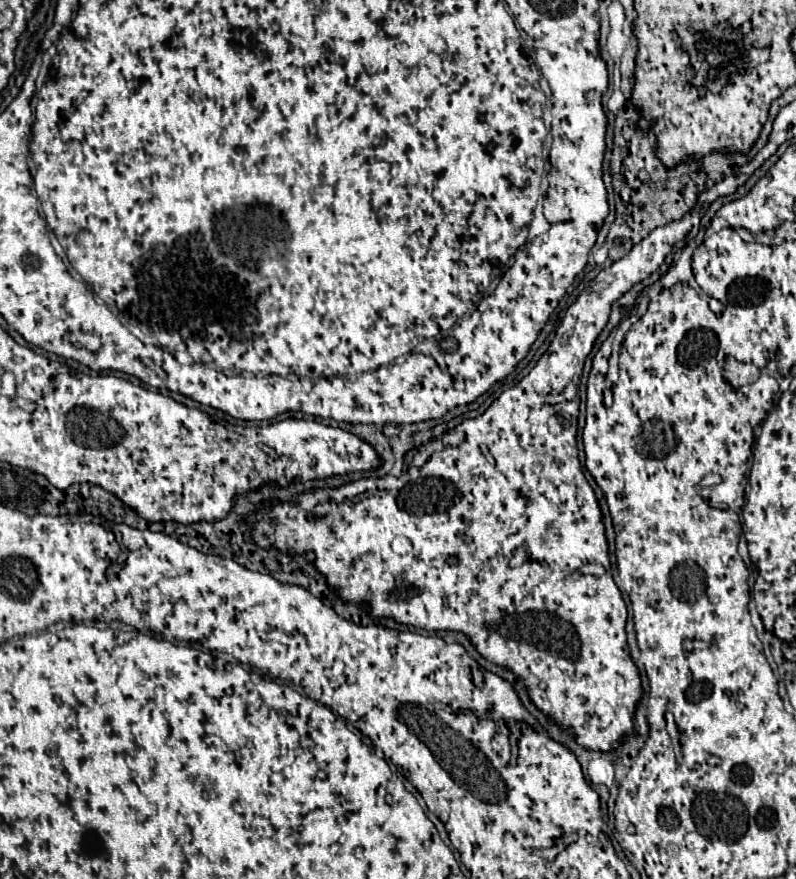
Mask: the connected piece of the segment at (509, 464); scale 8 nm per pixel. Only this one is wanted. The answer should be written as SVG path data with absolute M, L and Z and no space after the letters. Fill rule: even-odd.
M681 219L679 221L671 221L663 227L655 227L641 243L637 243L625 259L615 261L611 267L603 269L591 283L589 287L577 297L577 301L567 309L565 319L561 321L561 325L555 331L555 339L551 341L549 349L543 353L543 357L537 361L537 365L531 369L531 373L527 377L523 377L515 387L507 389L497 401L493 401L493 405L479 415L477 419L469 419L463 421L457 427L457 435L465 435L461 443L457 445L449 445L439 453L433 453L429 457L429 461L421 467L407 467L403 471L401 477L381 477L381 479L359 479L347 485L341 485L339 489L327 489L329 493L329 501L325 505L315 506L313 512L297 513L295 519L289 519L288 514L292 508L291 503L269 503L269 521L263 521L263 517L259 515L259 511L251 517L251 535L253 539L261 545L261 547L277 547L283 553L305 553L305 551L313 551L317 555L317 569L327 577L329 587L341 595L343 601L351 601L351 603L365 603L369 605L369 613L373 617L393 617L399 623L405 625L413 625L425 631L435 631L435 629L451 629L451 631L463 631L473 645L477 647L477 651L489 659L495 665L507 667L511 669L515 675L519 675L525 685L527 691L533 699L533 703L547 713L561 729L573 729L575 739L579 745L587 747L587 749L595 749L595 751L609 751L613 747L617 747L617 741L621 735L631 733L633 729L633 713L635 707L641 699L641 681L639 681L639 671L635 667L635 663L631 661L631 655L627 651L627 637L625 637L625 621L627 621L627 609L625 609L625 601L615 585L615 581L611 579L609 573L609 555L607 555L607 537L605 537L605 527L603 527L603 513L599 509L597 497L591 489L591 485L587 483L583 471L581 471L581 463L578 459L577 448L577 415L579 415L579 397L577 393L567 393L565 389L581 375L583 371L583 363L587 359L587 355L593 349L593 343L597 339L597 335L603 331L603 327L607 325L609 313L611 313L611 303L617 301L621 295L625 295L633 285L631 283L639 283L643 279L647 279L651 273L655 273L659 269L659 263L665 261L667 253L673 249L673 245L677 241L681 241L687 233L691 231L691 227L681 227ZM557 413L565 413L565 423L569 423L567 427L563 427L561 433L551 433L549 431L549 419ZM395 537L407 537L411 541L411 551L405 555L399 555L391 549L391 541ZM525 547L525 561L519 567L511 567L511 557L513 551ZM451 555L457 557L457 563L451 559ZM457 575L475 575L475 583L439 583L439 581L449 581L455 579ZM541 681L549 681L547 687Z

